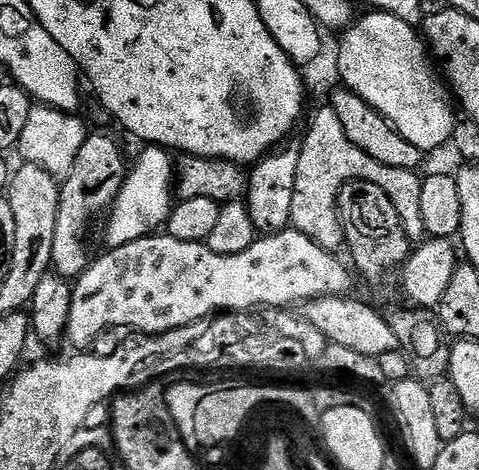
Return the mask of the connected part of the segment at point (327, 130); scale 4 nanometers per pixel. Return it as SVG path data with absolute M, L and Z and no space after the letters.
M322 104L315 112L314 119L306 130L306 139L301 139L300 142L300 160L296 164L296 192L292 196L290 226L311 238L313 242L319 242L325 250L337 251L337 246L341 247L344 242L338 213L338 194L346 182L355 182L357 178L380 184L380 188L388 192L392 204L396 204L396 212L400 212L400 220L411 243L421 243L427 237L424 216L420 213L422 178L419 171L394 168L388 164L380 164L380 160L372 160L368 152L356 148L356 144L348 140L348 132L344 132L340 119L328 104Z

